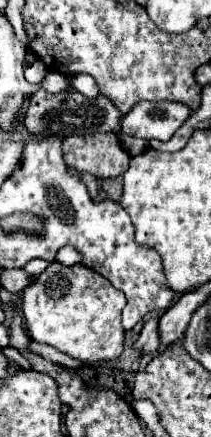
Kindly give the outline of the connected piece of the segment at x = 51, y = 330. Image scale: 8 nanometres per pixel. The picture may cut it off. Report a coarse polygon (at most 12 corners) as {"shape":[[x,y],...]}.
{"shape":[[54,261],[20,299],[30,339],[114,361],[126,295]]}

